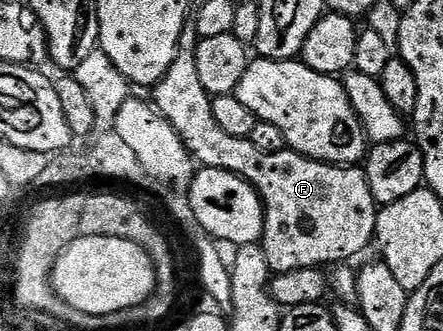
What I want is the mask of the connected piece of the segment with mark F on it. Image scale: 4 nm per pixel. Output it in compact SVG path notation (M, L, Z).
M186 28L181 33L181 48L177 52L175 64L171 66L163 81L158 82L152 91L152 101L156 110L174 126L178 136L185 142L186 148L202 167L210 166L237 174L252 184L265 204L265 231L261 234L259 245L267 256L267 264L274 275L283 272L295 272L299 268L329 268L334 264L348 263L348 258L361 254L374 241L377 233L379 207L371 192L364 169L360 165L335 166L332 162L317 162L313 158L304 158L296 150L283 152L263 152L255 148L249 138L231 136L223 132L219 120L215 120L213 98L203 88L199 80L197 63L197 44L199 35L196 29Z

